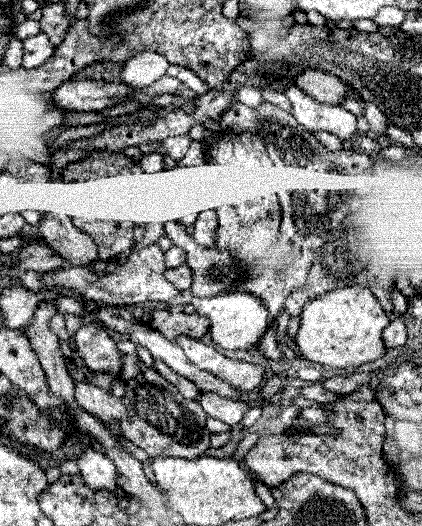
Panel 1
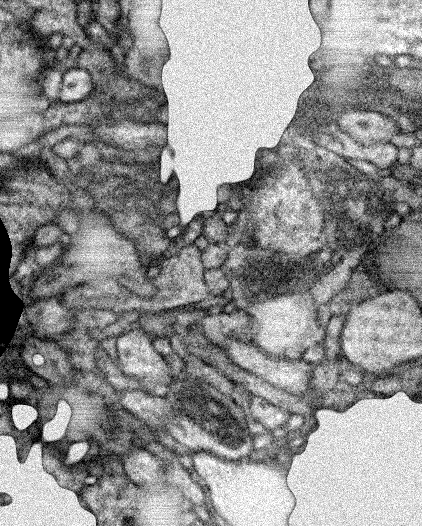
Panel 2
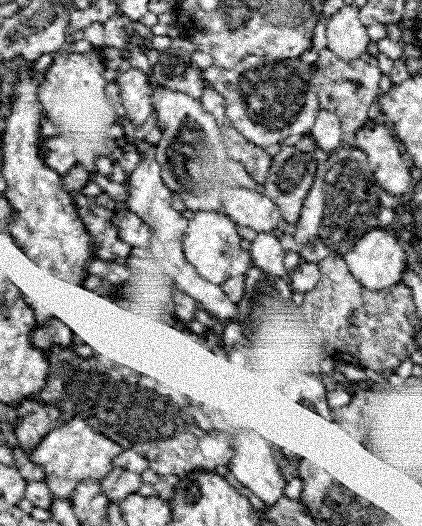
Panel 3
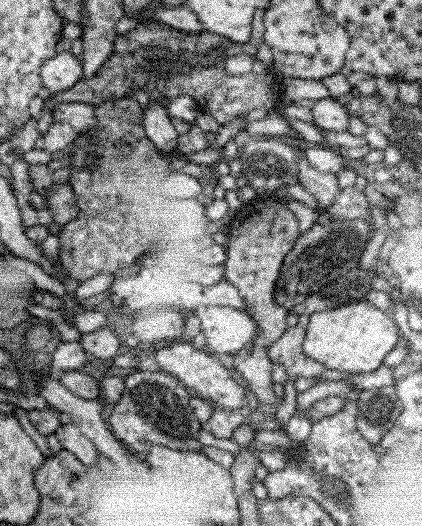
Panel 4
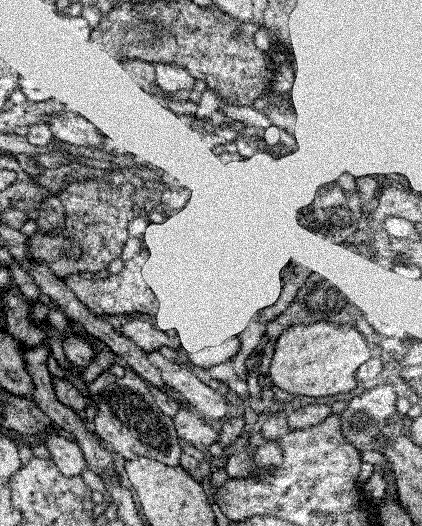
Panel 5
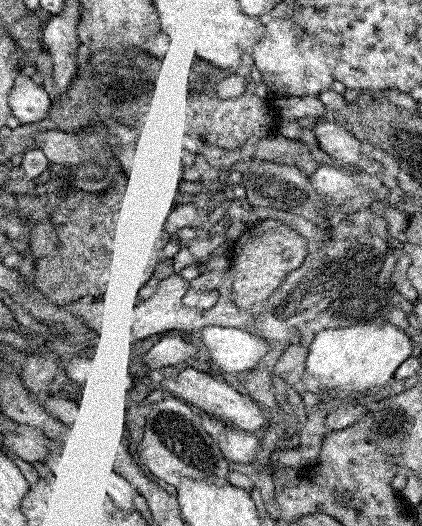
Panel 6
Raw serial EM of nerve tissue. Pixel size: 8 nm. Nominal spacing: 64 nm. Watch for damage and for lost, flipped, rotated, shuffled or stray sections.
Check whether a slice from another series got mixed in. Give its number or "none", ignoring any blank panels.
3

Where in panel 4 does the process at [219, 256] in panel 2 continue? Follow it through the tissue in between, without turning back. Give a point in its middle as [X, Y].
[216, 254]

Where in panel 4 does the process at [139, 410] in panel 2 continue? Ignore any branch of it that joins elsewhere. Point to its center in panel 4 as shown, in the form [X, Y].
[80, 384]

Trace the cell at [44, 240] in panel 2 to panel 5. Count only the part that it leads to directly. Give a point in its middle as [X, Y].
[14, 219]

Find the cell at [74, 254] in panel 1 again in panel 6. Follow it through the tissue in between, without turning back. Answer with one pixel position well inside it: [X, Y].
[44, 239]

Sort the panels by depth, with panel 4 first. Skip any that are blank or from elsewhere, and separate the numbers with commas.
4, 6, 5, 1, 2

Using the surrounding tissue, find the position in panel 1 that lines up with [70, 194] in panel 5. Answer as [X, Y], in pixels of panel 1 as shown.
[69, 165]

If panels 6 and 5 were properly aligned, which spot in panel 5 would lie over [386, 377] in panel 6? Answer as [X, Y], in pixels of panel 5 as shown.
[345, 378]

